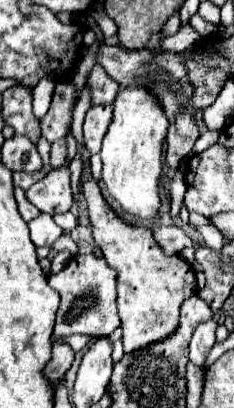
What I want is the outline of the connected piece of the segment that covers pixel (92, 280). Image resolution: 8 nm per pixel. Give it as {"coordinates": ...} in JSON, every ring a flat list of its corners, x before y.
{"coordinates":[[94,253,74,255,60,273,50,275,48,285,60,293,54,337,66,337,72,333,102,337,120,327,120,317,116,309,116,277,116,271,106,263,106,259]]}

